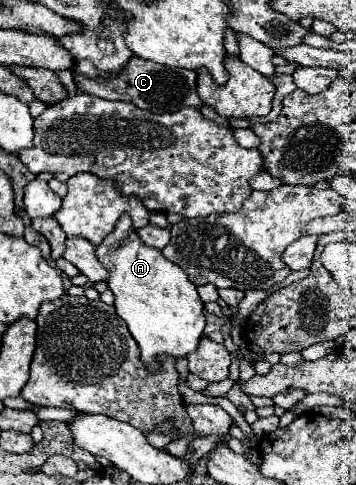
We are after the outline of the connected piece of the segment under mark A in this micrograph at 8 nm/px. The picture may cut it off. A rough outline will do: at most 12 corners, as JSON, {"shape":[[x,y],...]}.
{"shape":[[121,216],[97,246],[141,362],[187,358],[205,328],[187,274]]}

